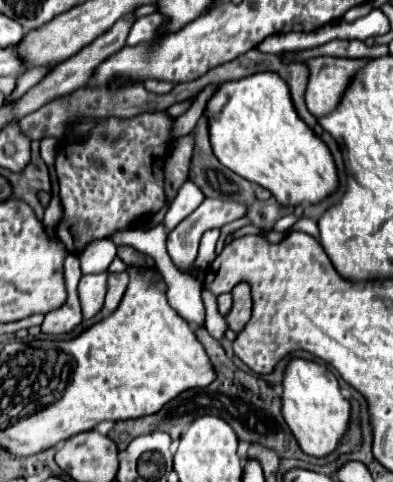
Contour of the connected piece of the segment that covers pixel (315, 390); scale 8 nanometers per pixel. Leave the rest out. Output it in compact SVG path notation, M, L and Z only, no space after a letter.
M296 358L288 364L284 374L282 414L300 448L314 458L326 458L332 454L350 428L350 402L340 394L336 376L328 372L326 366L310 360Z

